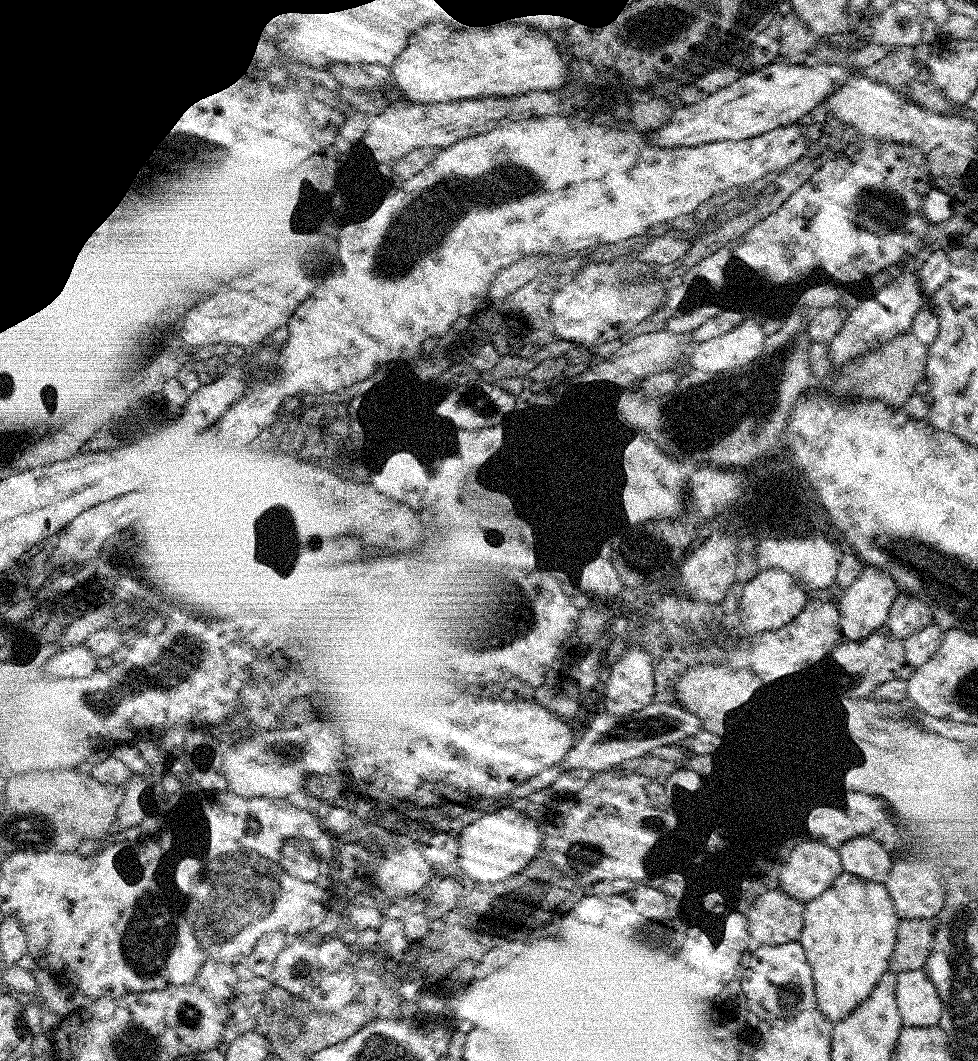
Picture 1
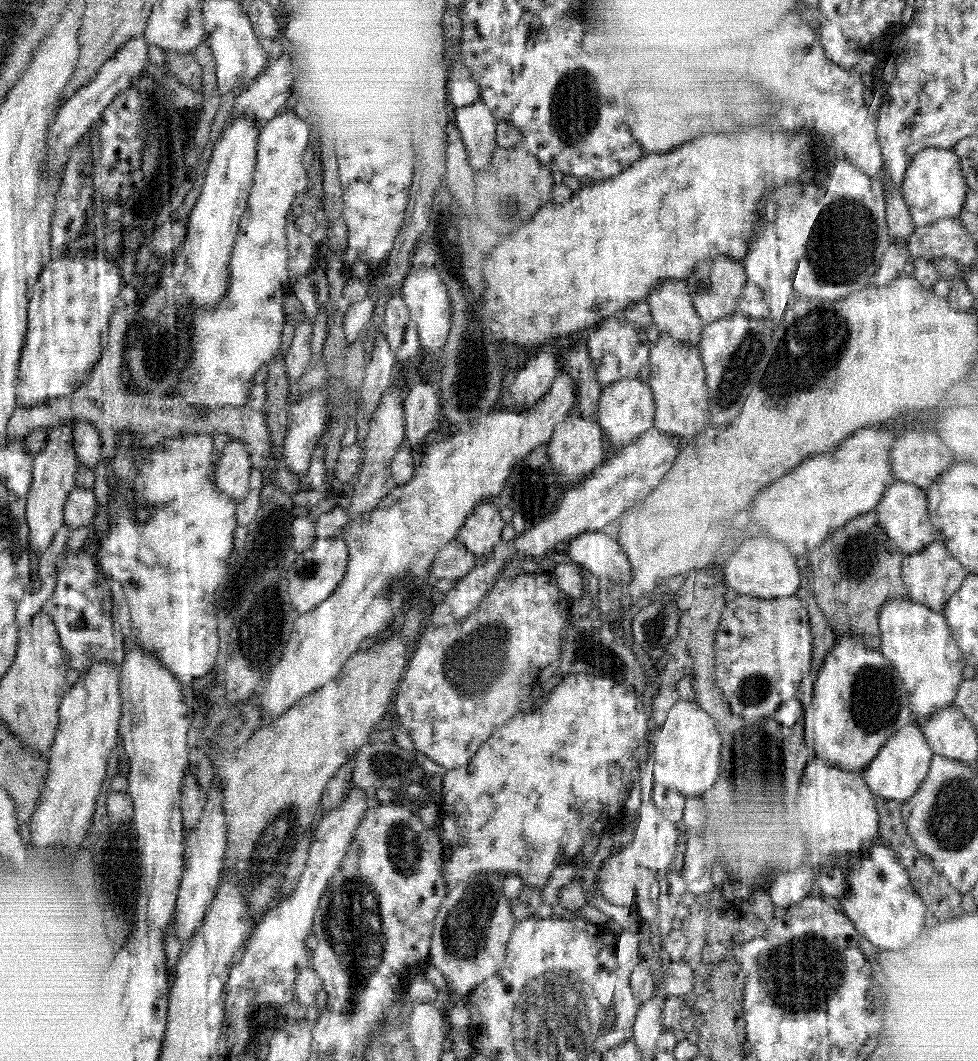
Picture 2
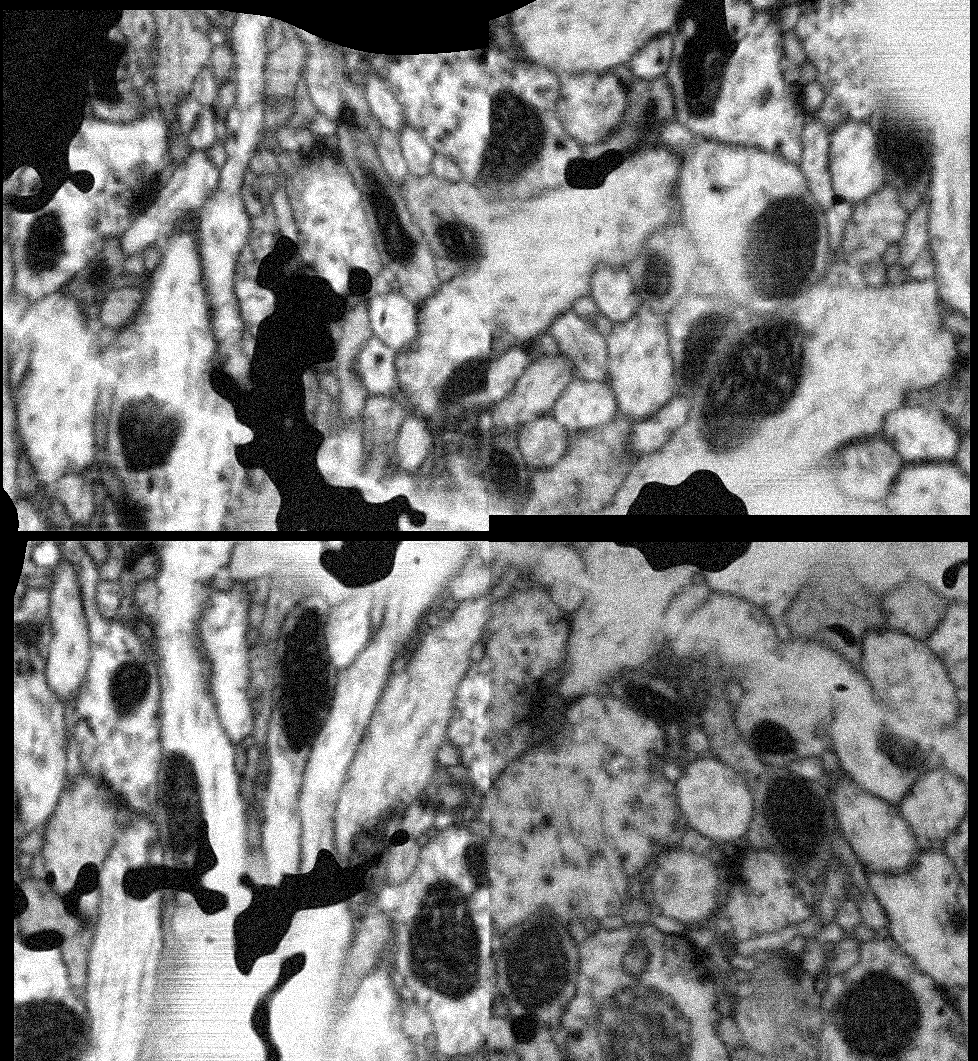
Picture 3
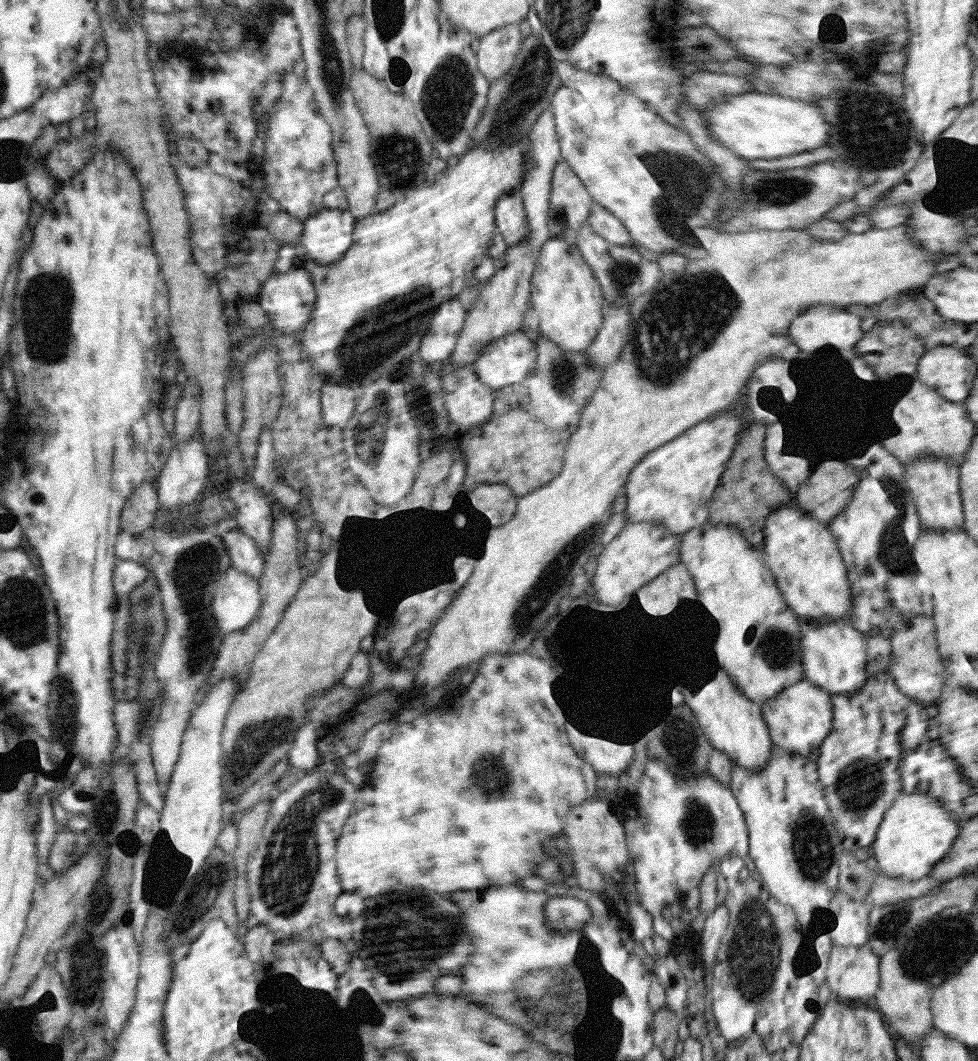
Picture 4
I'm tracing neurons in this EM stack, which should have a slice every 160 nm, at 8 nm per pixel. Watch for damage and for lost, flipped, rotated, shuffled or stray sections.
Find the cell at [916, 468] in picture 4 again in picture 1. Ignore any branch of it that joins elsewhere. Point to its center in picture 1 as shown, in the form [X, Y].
[791, 1060]

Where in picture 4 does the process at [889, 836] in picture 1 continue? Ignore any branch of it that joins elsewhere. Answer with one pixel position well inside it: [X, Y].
[680, 479]

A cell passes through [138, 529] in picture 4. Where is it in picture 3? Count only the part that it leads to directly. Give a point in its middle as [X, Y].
[252, 558]

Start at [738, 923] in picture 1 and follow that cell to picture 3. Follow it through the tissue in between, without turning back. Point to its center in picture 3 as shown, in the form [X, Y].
[907, 672]

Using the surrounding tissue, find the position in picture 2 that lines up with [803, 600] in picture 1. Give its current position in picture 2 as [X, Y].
[649, 377]

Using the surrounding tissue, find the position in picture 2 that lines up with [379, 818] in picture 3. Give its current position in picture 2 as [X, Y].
[315, 777]

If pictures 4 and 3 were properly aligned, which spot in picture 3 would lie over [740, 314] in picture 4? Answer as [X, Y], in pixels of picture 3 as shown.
[806, 376]

